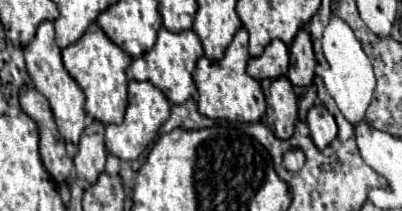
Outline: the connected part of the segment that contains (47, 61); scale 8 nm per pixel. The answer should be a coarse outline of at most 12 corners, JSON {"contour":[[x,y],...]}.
{"contour":[[54,24],[24,48],[34,88],[62,140],[86,128],[84,92],[66,72]]}

